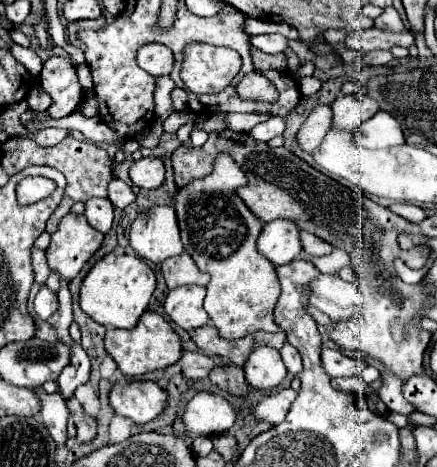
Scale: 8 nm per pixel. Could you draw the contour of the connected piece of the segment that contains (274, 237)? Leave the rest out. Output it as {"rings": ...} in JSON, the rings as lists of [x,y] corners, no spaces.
{"rings":[[[276,219],[264,225],[258,237],[258,251],[274,265],[286,265],[302,253],[298,227],[288,219]]]}

